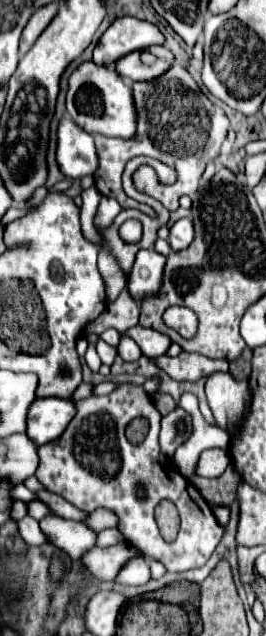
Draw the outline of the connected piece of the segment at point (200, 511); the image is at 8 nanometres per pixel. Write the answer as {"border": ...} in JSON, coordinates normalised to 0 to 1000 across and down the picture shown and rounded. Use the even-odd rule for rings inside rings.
{"border":[[[455,602],[410,621],[335,624],[282,634],[282,656],[207,693],[147,703],[139,756],[192,775],[229,778],[289,800],[342,807],[372,797],[440,810],[440,832],[492,860],[515,860],[538,876],[590,879],[628,898],[711,898],[763,892],[838,844],[838,829],[816,822],[793,797],[756,775],[650,734],[598,709],[598,662],[605,653],[575,640],[553,615],[530,605]],[[508,656],[560,659],[560,681],[538,697],[500,700],[470,687],[470,671]],[[538,759],[553,785],[530,791],[508,781],[508,763]],[[605,785],[665,794],[680,813],[673,844],[628,854],[590,832],[575,800]]]}

